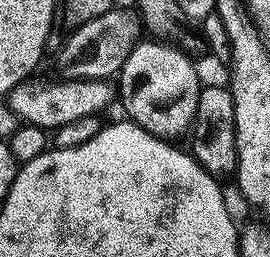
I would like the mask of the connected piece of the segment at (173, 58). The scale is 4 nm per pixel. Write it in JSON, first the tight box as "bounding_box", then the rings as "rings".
{"bounding_box":[119,43,203,139],"rings":[[[138,43],[135,48],[131,51],[131,55],[127,59],[127,63],[124,67],[121,68],[119,74],[119,82],[121,81],[121,89],[119,85],[119,101],[122,101],[125,104],[125,109],[127,112],[128,120],[132,121],[133,124],[138,125],[140,129],[145,129],[149,132],[152,137],[159,137],[162,139],[177,139],[173,137],[181,137],[190,132],[193,127],[193,122],[197,119],[197,104],[199,103],[199,95],[203,88],[200,81],[198,81],[197,76],[195,75],[195,69],[192,62],[189,59],[185,59],[185,56],[178,48],[169,46],[164,43],[152,43],[153,45],[145,45],[146,43]]]}

